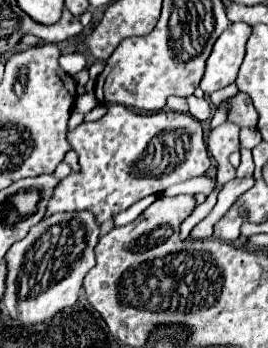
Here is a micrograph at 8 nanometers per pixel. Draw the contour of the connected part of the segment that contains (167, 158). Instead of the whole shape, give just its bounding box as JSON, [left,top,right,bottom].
[47,105,211,223]

